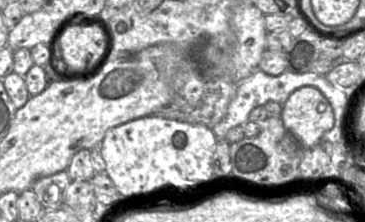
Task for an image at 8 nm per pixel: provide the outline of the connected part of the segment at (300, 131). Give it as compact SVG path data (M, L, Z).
M302 87L293 92L283 104L280 118L286 129L299 141L304 149L321 142L324 134L334 126L334 113L331 104L314 87Z

